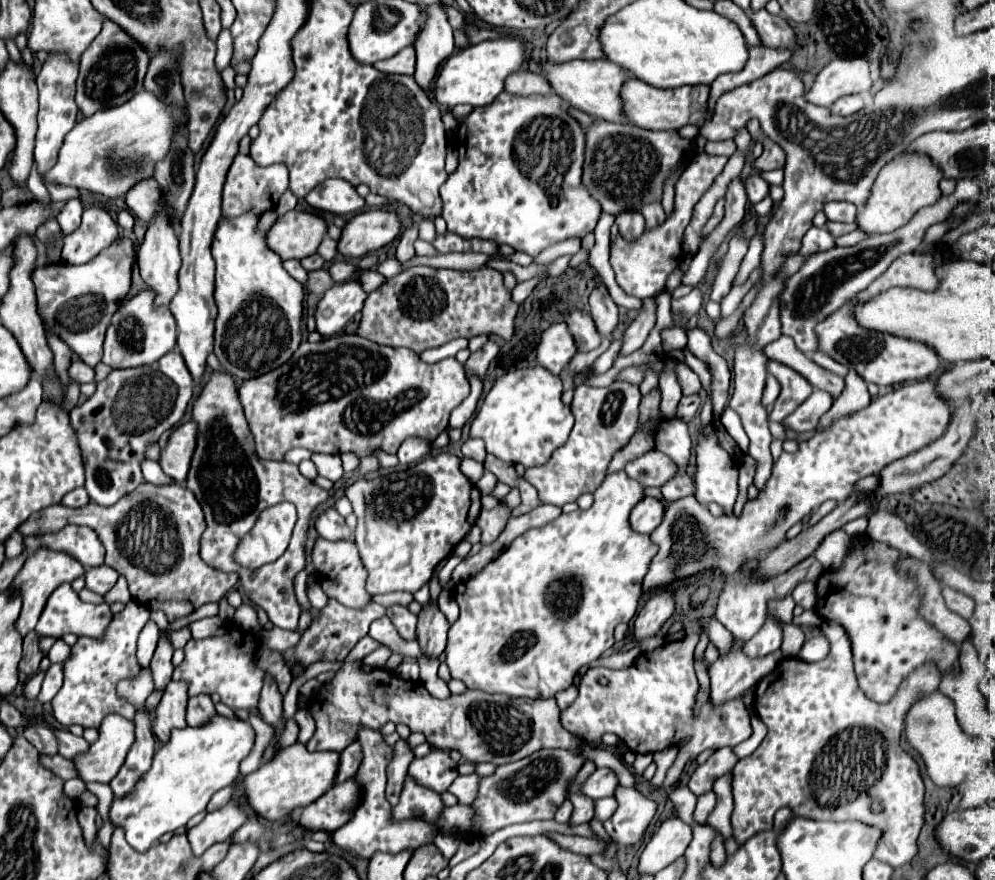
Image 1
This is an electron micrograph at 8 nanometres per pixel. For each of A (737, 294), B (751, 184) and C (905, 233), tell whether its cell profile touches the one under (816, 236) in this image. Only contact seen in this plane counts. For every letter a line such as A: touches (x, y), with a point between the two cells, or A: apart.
A: apart
B: apart
C: touches (820, 251)

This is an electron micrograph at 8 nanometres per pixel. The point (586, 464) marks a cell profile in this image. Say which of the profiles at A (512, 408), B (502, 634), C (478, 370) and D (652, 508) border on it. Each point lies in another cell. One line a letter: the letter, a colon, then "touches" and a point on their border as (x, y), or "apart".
A: touches (560, 445)
B: touches (601, 482)
C: apart
D: apart

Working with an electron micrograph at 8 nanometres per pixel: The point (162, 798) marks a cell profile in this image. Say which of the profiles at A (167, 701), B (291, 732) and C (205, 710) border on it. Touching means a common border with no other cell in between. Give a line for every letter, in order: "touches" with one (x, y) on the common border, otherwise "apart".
A: touches (171, 732)
B: apart
C: touches (202, 723)

